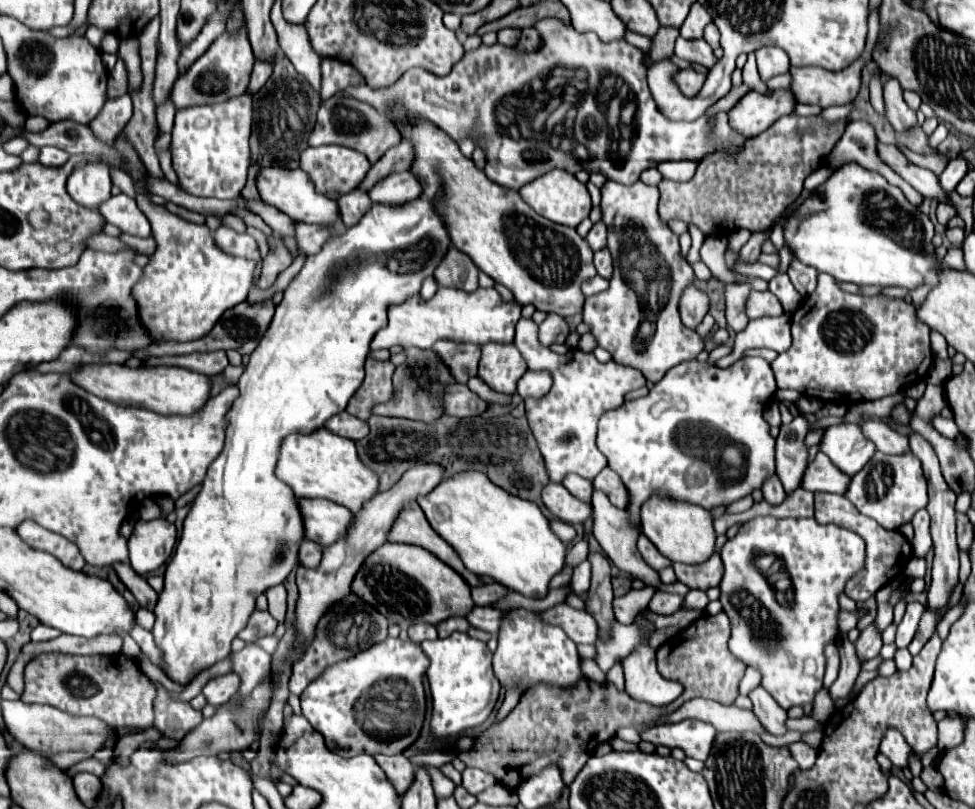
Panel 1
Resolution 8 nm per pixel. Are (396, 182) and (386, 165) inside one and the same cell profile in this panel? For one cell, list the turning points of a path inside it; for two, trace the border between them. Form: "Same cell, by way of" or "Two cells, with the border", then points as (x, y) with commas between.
Two cells, with the border (368, 192), (380, 179), (386, 178), (388, 175), (390, 175), (390, 173), (411, 170)

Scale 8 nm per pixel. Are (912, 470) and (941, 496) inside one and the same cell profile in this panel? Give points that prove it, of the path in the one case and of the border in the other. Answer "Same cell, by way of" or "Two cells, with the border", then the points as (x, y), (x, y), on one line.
Two cells, with the border (909, 450), (918, 457), (919, 462), (922, 464), (924, 477), (927, 479), (929, 501), (926, 508)

